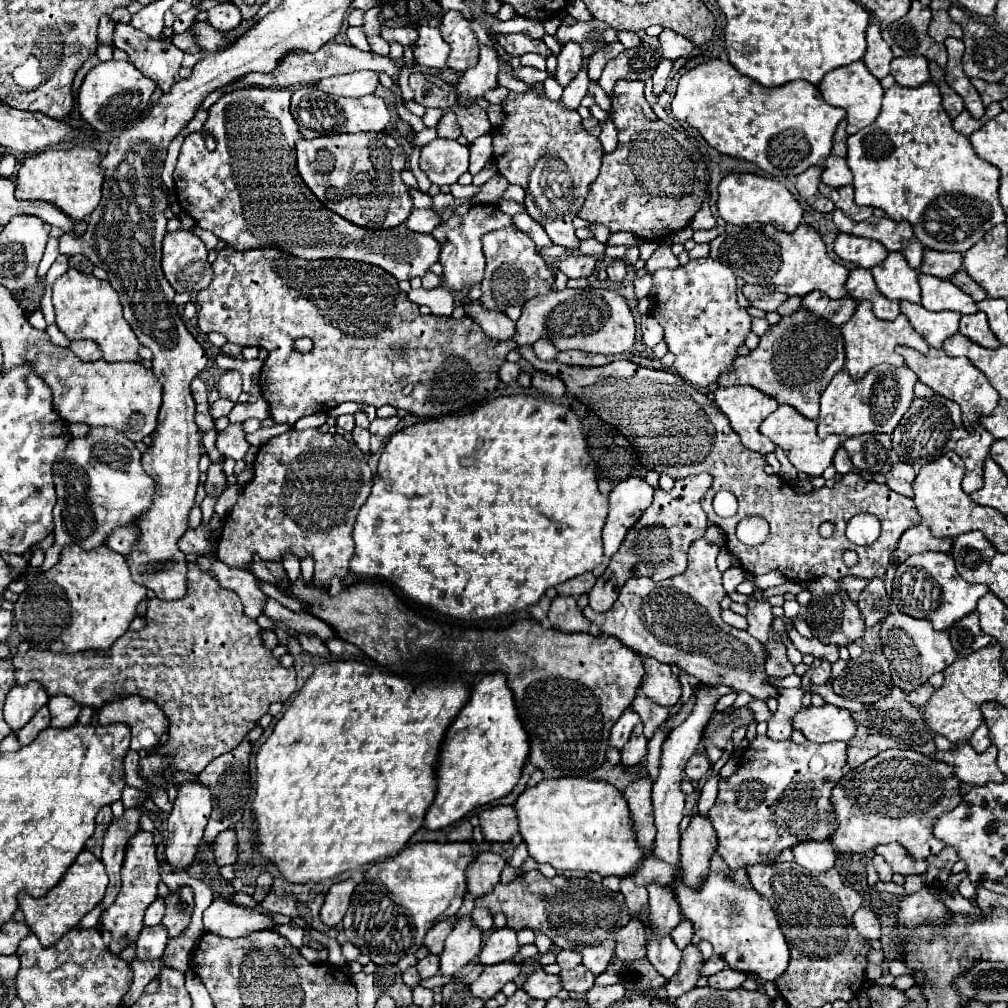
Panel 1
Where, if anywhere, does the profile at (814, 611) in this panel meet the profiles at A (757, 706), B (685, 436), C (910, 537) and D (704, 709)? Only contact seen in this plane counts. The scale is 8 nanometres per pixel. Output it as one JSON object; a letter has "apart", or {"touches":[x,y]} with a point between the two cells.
{"A":"apart","B":{"touches":[823,576]},"C":"apart","D":"apart"}

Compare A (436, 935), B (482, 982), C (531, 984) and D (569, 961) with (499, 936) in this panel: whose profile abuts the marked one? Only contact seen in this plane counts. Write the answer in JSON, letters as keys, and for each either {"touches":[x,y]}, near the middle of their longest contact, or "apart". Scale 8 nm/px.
{"A":"apart","B":{"touches":[498,962]},"C":"apart","D":"apart"}

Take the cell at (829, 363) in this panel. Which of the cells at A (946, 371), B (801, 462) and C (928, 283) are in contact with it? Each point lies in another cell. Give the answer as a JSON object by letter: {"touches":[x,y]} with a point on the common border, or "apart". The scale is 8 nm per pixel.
{"A":"apart","B":{"touches":[798,411]},"C":"apart"}

